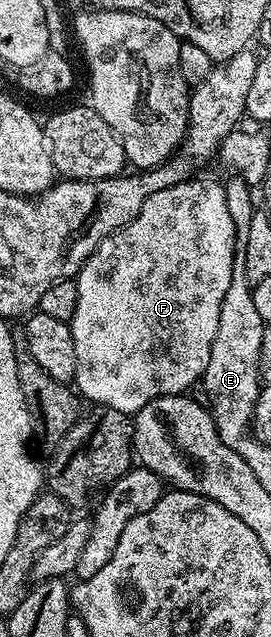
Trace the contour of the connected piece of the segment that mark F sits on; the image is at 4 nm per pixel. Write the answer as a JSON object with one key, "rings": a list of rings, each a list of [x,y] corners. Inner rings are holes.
{"rings":[[[191,179],[164,187],[164,191],[156,191],[148,195],[144,207],[140,207],[140,215],[132,219],[123,229],[118,229],[112,235],[108,235],[92,251],[92,255],[82,265],[76,278],[76,311],[69,319],[69,327],[72,331],[72,343],[76,347],[76,371],[73,384],[77,392],[83,398],[86,397],[98,407],[109,407],[129,413],[131,415],[140,412],[148,403],[152,403],[157,397],[176,397],[190,391],[202,380],[202,373],[208,367],[208,355],[212,355],[212,339],[216,335],[216,326],[220,323],[220,303],[224,303],[224,291],[228,291],[228,283],[232,283],[232,267],[234,266],[234,244],[236,243],[236,227],[232,223],[232,217],[228,211],[228,200],[225,198],[223,182],[198,181]]]}

